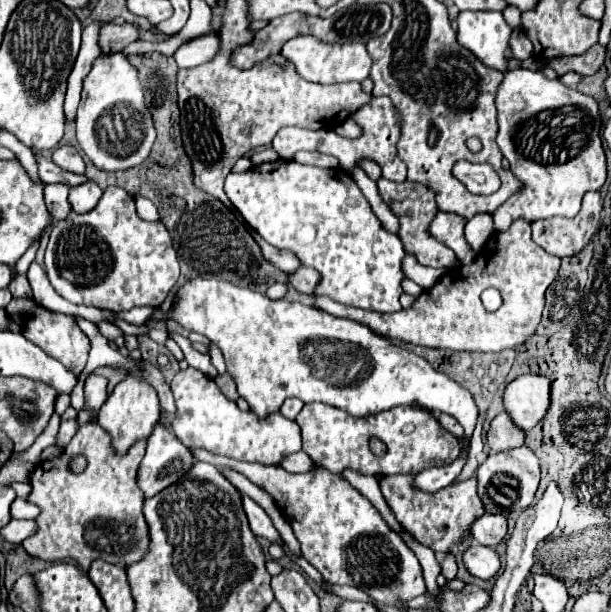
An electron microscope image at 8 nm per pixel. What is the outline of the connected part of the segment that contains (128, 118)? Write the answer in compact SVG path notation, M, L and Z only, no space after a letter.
M122 52L98 56L90 74L84 78L82 100L76 116L76 138L84 154L100 170L126 170L148 158L156 130L144 104L138 72Z

